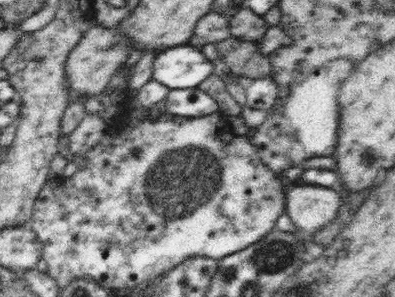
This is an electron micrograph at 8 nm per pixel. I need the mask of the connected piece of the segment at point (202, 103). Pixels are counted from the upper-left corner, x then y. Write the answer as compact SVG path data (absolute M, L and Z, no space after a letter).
M199 87L168 91L164 107L166 113L180 117L202 117L220 112L216 100Z

